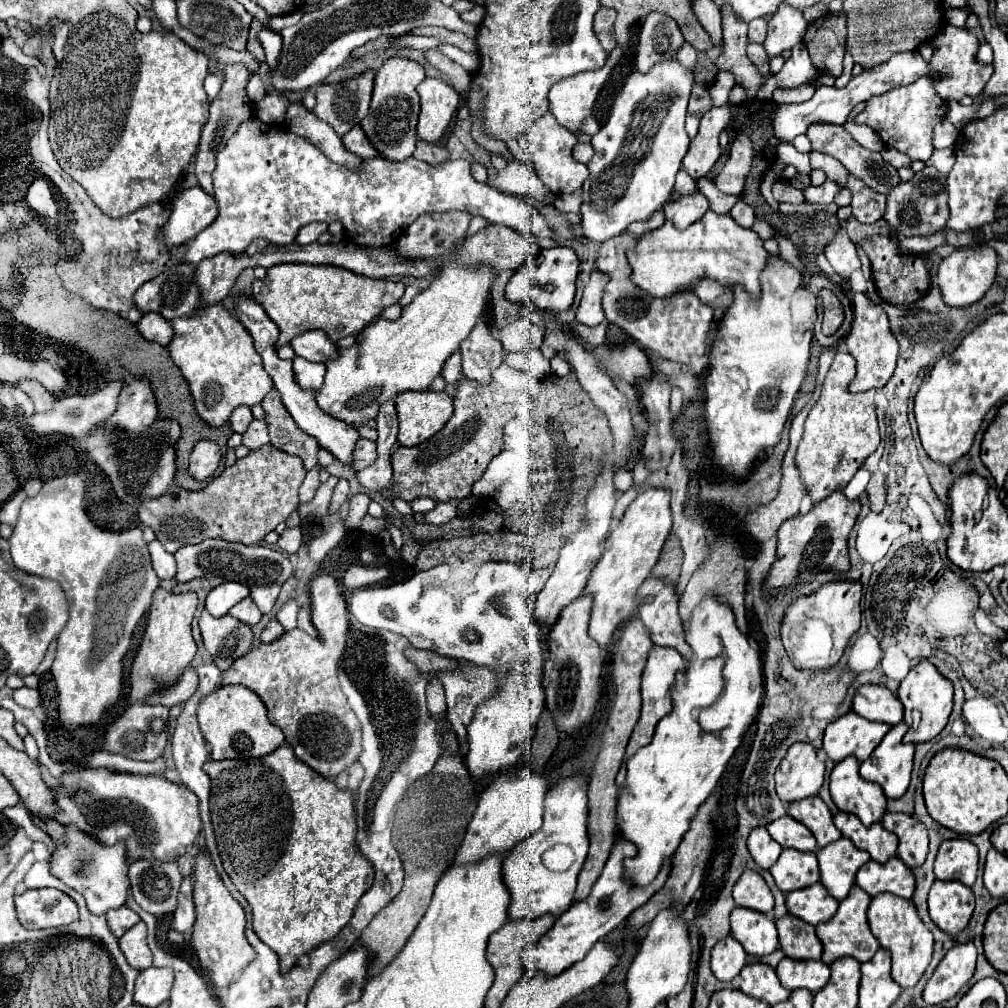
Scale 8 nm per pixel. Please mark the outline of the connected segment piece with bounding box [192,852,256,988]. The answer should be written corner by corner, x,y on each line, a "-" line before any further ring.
198,852
192,880
194,880
194,906
196,906
196,924
194,924
194,932
192,932
192,946
198,954
200,964
210,972
214,986
222,988
238,978
240,970
256,958
256,952
244,936
244,930
246,930
244,910
232,898
232,894
220,880
208,852

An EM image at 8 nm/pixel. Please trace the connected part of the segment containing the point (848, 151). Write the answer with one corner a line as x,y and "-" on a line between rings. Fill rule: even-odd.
814,122
808,126
806,130
806,136
808,140
812,142
812,150
818,150
818,152
824,152
839,160
848,172
856,178
860,178
868,188
872,188
874,192
878,194
884,194
888,196
892,192
892,188
896,188
900,184
900,176
898,176
898,170
888,164
880,152
870,152
866,148
862,148
860,144
856,144
850,134
842,128
840,125
824,124
824,122

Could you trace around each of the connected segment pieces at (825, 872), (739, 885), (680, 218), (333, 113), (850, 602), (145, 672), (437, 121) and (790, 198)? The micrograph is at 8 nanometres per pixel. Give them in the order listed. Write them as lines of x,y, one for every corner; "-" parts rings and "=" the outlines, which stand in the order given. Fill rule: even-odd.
840,838
824,848
818,848
816,856
820,862
820,882
838,902
848,896
854,886
856,872
870,860
870,854
858,850
848,838
=
746,870
740,880
734,886
734,902
740,908
750,908
762,914
772,912
774,908
774,896
764,882
762,876
758,876
752,870
=
696,192
692,196
684,196
684,198
678,198
670,204
666,204
664,214
666,214
666,220
674,222
678,228
686,228
688,224
700,220
708,208
710,208
708,198
700,192
=
366,70
344,82
318,86
316,90
318,102
314,114
320,120
328,122
338,136
344,136
368,114
372,82
374,82
374,70
=
838,580
826,582
808,596
798,596
784,612
780,636
790,662
798,670
828,672
836,666
852,638
860,630
862,622
862,582
=
156,590
154,600
148,612
148,624
144,638
140,642
140,648
134,656
132,668
130,668
130,700
142,700
150,692
170,686
176,682
176,678
182,674
186,666
190,666
194,654
196,654
196,644
190,634
190,622
194,618
198,598
194,592
186,594
172,594
166,590
=
426,78
418,86
420,94
420,120
418,120
418,138
426,142
440,142
448,130
458,104
458,92
440,78
=
778,180
772,188
772,194
774,194
776,202
790,202
790,204
804,202
804,192
800,188
792,186
788,180

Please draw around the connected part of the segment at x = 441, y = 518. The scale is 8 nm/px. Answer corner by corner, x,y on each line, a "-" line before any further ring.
454,498
452,502
438,502
434,506
434,510
426,512
418,522
420,524
434,524
434,526
440,526
440,524
446,524
448,520
452,520
456,514
458,514
458,504
462,500

